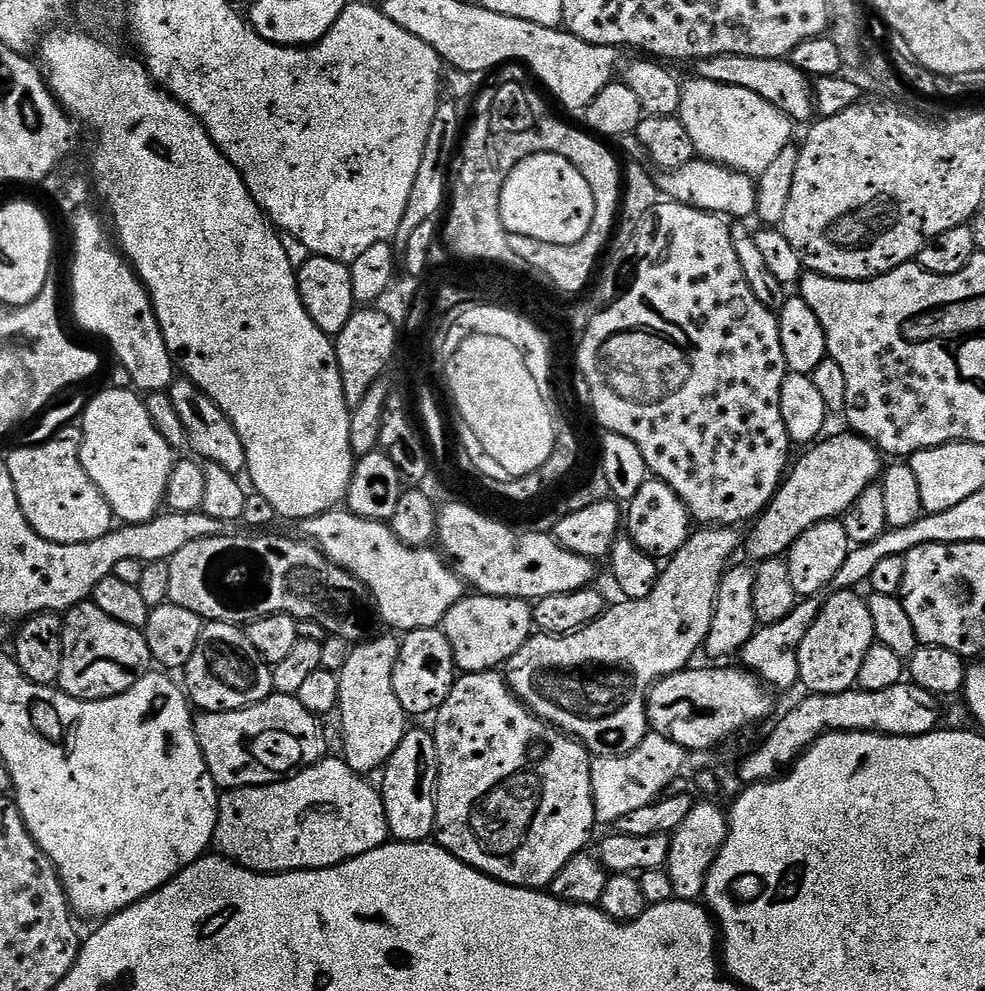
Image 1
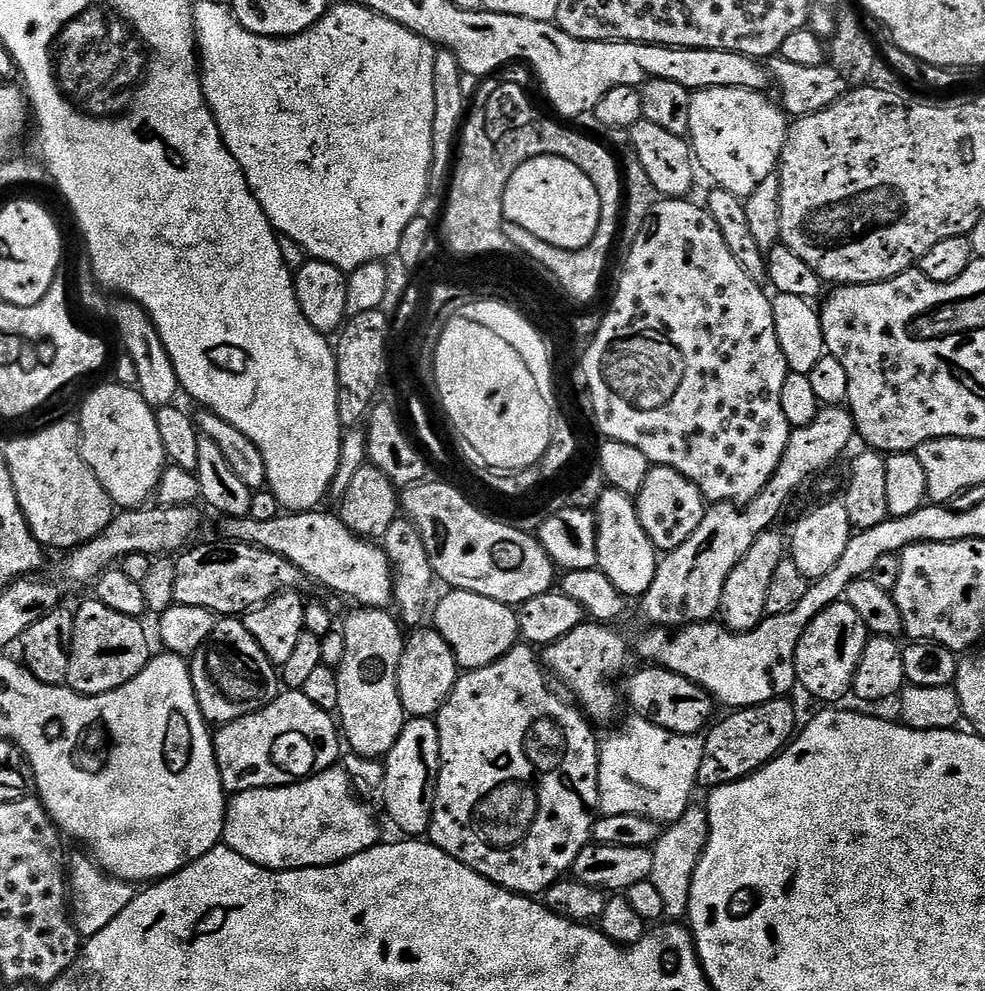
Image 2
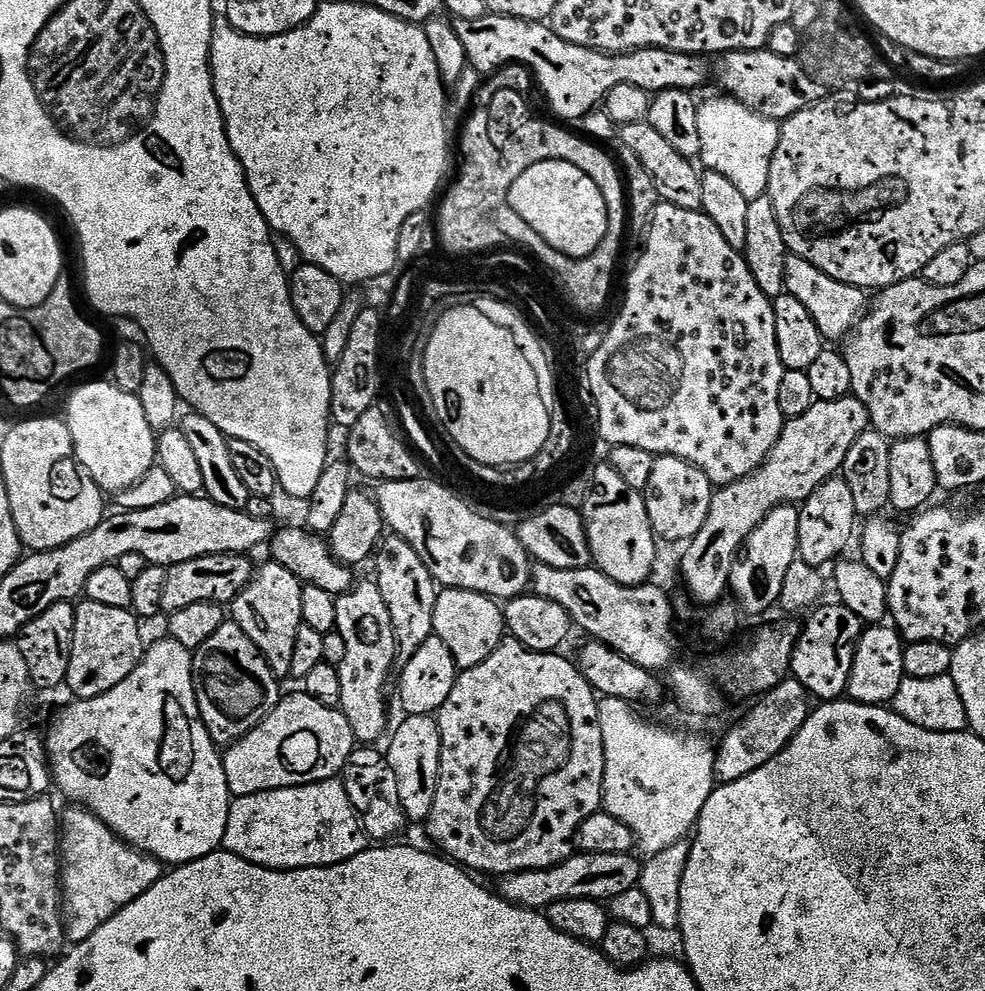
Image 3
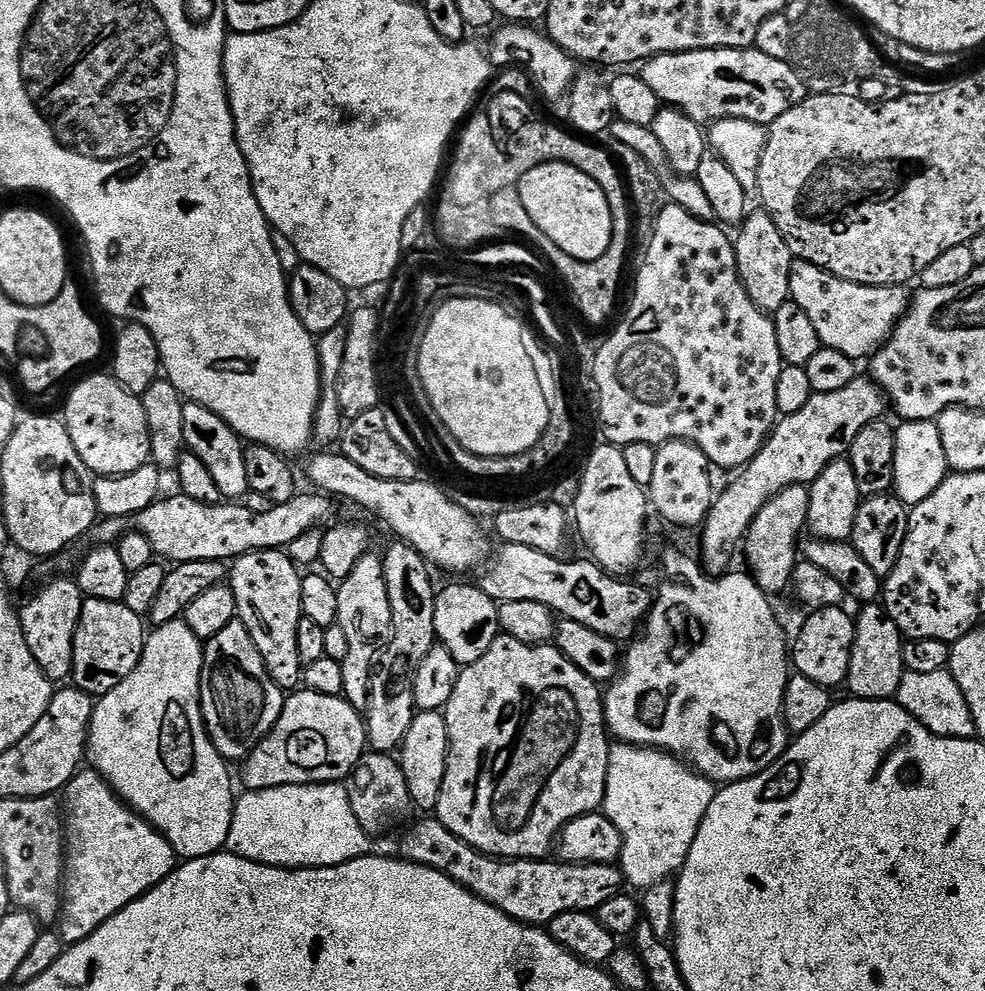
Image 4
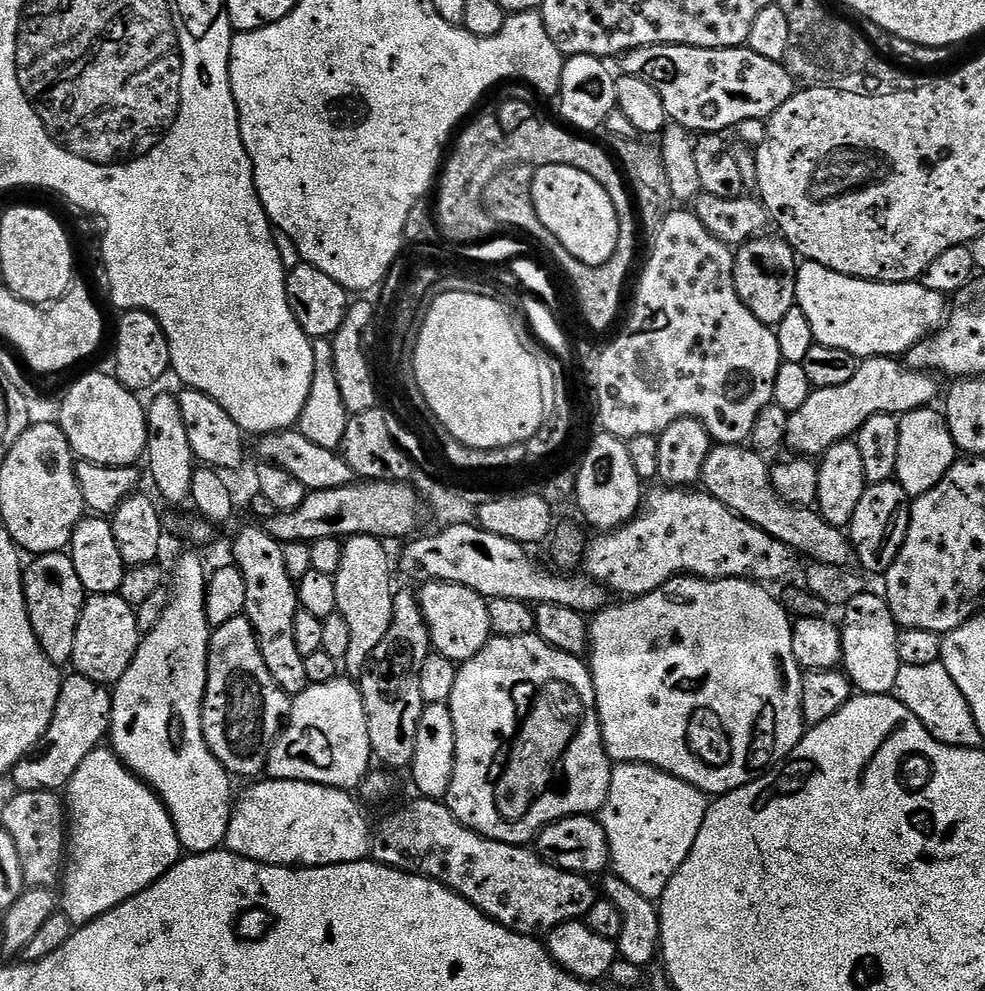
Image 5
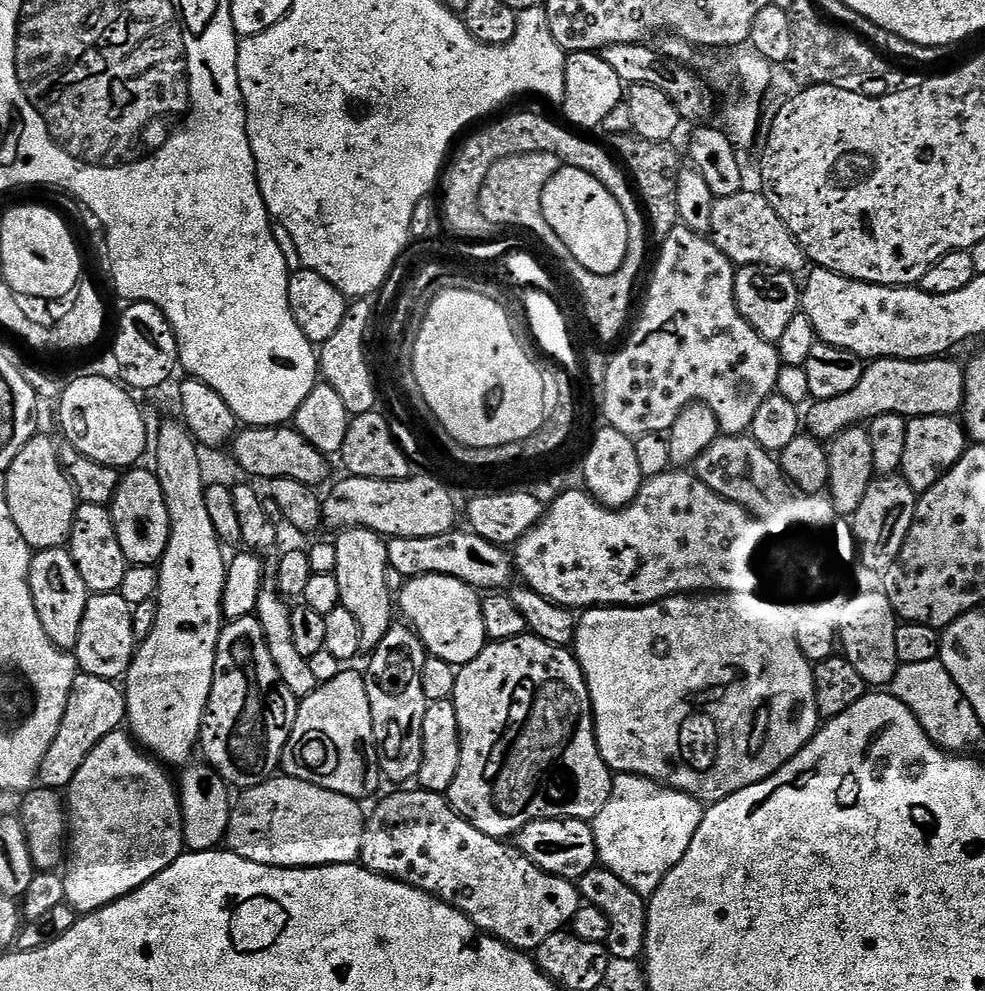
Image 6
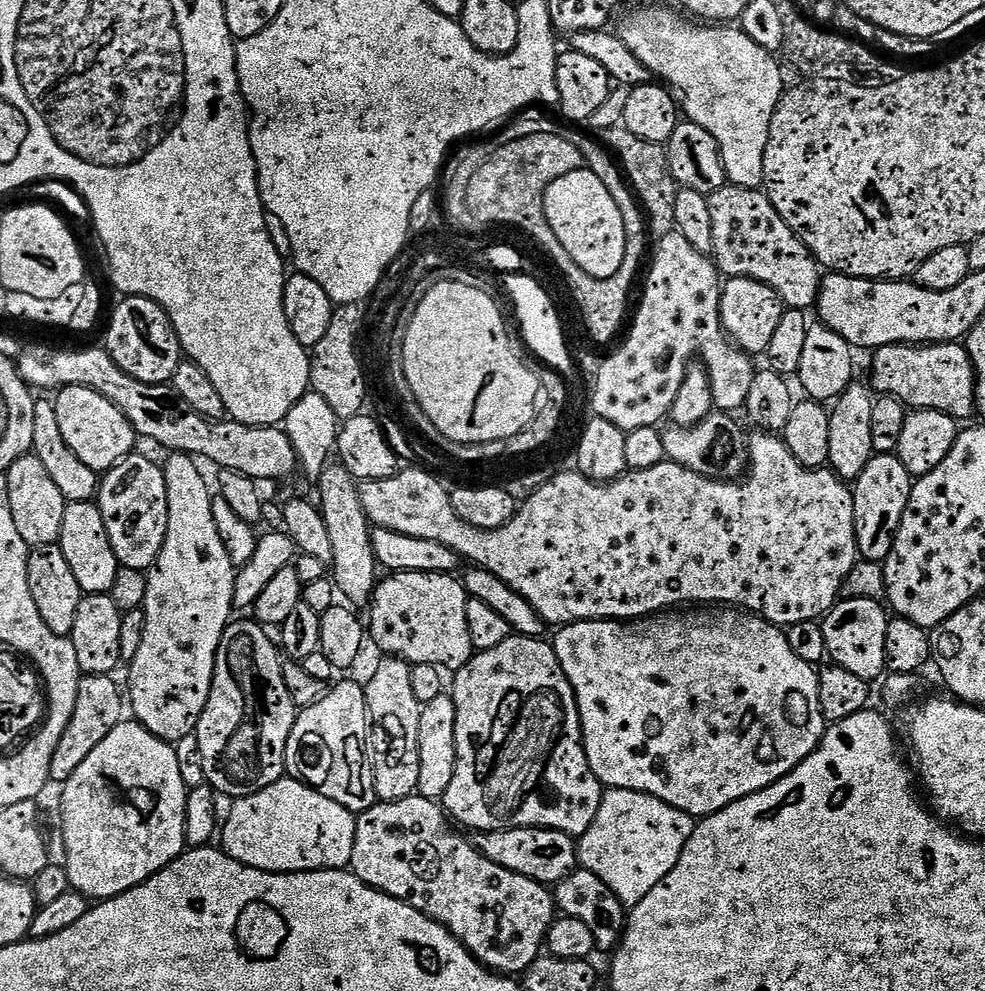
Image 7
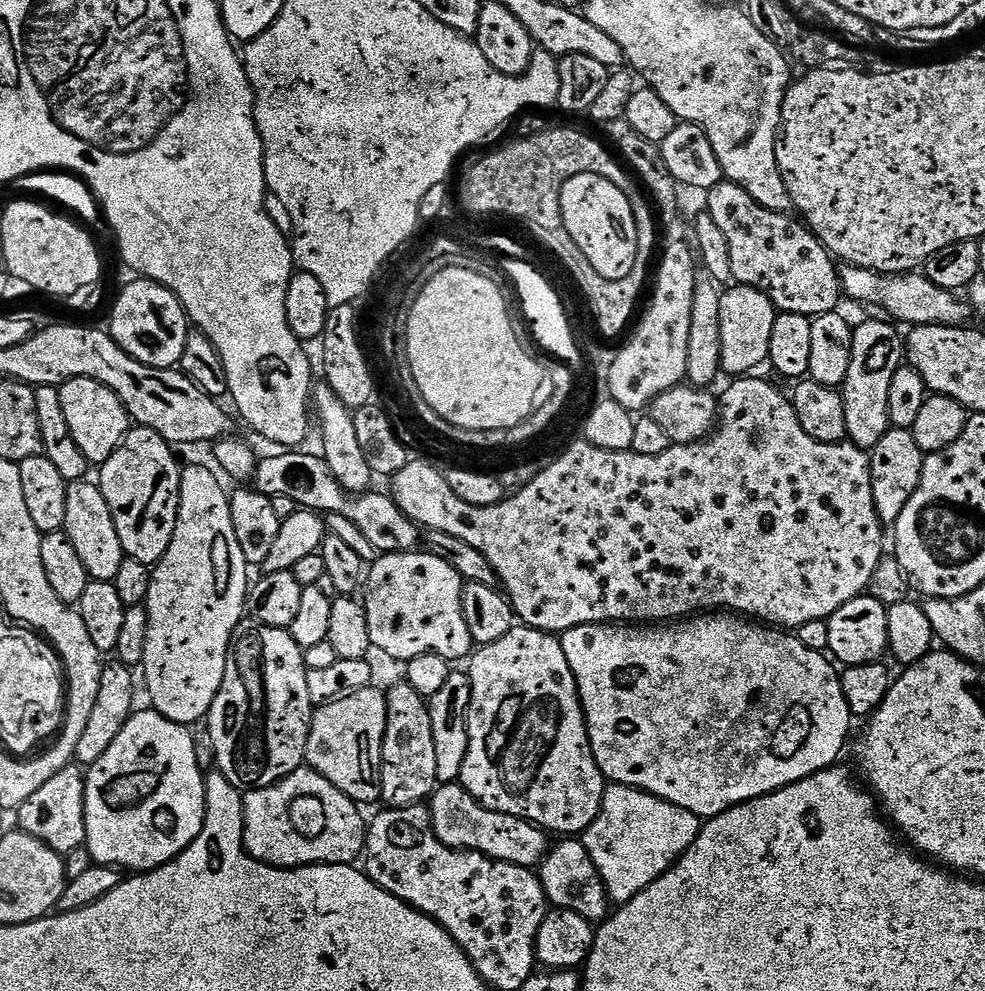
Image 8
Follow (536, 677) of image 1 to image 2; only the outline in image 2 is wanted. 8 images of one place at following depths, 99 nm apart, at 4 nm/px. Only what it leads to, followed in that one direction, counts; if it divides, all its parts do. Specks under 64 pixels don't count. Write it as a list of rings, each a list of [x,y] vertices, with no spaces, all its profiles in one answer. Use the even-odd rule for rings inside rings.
[[[824,406],[817,412],[814,422],[810,422],[801,428],[793,428],[792,437],[786,446],[786,454],[782,454],[782,462],[770,478],[770,482],[757,494],[749,504],[737,507],[731,502],[720,502],[709,507],[705,511],[702,522],[682,546],[678,546],[673,552],[667,553],[657,563],[656,577],[654,582],[650,582],[650,590],[642,598],[644,604],[644,616],[652,626],[659,626],[669,630],[683,628],[685,624],[702,624],[711,621],[719,613],[722,602],[722,590],[726,590],[726,578],[734,570],[734,566],[754,546],[758,537],[769,531],[772,524],[784,512],[784,507],[792,500],[792,495],[807,482],[811,476],[816,476],[819,472],[824,472],[844,451],[848,448],[848,443],[856,436],[856,424],[852,420],[852,413],[844,406]],[[585,622],[578,626],[578,630],[570,630],[558,642],[547,645],[542,652],[542,664],[553,677],[557,676],[570,691],[573,692],[575,703],[579,705],[589,721],[608,720],[616,712],[616,688],[612,685],[612,679],[624,668],[628,660],[628,644],[620,632],[615,632],[615,627],[604,622]]]

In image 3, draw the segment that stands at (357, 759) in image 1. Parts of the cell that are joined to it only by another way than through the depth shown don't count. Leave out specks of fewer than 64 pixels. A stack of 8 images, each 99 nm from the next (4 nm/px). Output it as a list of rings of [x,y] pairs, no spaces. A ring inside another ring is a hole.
[[[368,578],[361,582],[353,583],[348,592],[336,597],[336,631],[342,634],[346,641],[346,658],[338,665],[342,678],[342,698],[339,710],[350,722],[350,730],[356,736],[357,741],[364,746],[375,745],[375,740],[387,733],[388,728],[388,700],[384,697],[384,691],[388,688],[388,675],[392,672],[392,663],[397,663],[398,649],[396,647],[396,635],[394,626],[390,622],[390,610],[386,610],[386,598],[382,598],[382,590],[378,590],[375,579]]]

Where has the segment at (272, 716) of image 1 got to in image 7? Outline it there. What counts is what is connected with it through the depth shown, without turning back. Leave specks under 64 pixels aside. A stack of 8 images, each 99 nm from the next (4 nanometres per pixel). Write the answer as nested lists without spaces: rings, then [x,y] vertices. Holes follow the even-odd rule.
[[[344,680],[335,684],[319,700],[299,709],[286,746],[284,767],[289,777],[303,780],[326,798],[359,814],[378,803],[370,759],[368,697],[363,683]]]

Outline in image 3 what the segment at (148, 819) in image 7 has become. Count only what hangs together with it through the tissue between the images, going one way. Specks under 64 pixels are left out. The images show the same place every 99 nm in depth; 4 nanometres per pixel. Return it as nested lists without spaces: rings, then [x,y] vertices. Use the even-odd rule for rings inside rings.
[[[68,806],[72,808],[63,809],[62,819],[60,820],[60,886],[62,889],[62,915],[64,917],[64,934],[69,945],[75,946],[86,942],[90,938],[90,934],[94,934],[94,930],[98,930],[98,926],[102,926],[110,918],[114,918],[114,914],[118,914],[118,910],[122,910],[130,902],[134,902],[134,898],[138,898],[142,894],[146,894],[146,890],[150,890],[150,886],[154,886],[160,881],[164,875],[166,868],[159,860],[146,853],[140,852],[137,848],[131,848],[110,826],[106,826],[106,822],[102,822],[97,816],[83,806]]]

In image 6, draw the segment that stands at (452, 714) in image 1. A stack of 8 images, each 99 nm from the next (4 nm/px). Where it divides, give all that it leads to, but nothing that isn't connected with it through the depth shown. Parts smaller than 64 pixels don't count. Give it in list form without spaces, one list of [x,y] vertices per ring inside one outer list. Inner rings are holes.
[[[525,634],[509,640],[498,640],[484,645],[484,649],[469,664],[463,665],[457,671],[456,685],[452,691],[452,705],[456,707],[458,714],[458,726],[460,727],[460,765],[454,782],[449,786],[446,799],[452,809],[466,822],[470,822],[482,834],[492,836],[496,840],[515,837],[527,824],[535,820],[586,820],[593,821],[596,815],[606,806],[612,789],[611,768],[606,766],[602,754],[598,750],[596,741],[596,722],[592,714],[592,699],[588,693],[588,684],[580,669],[580,663],[575,655],[567,647],[557,646],[540,640],[531,634]]]

